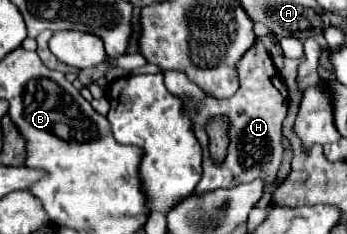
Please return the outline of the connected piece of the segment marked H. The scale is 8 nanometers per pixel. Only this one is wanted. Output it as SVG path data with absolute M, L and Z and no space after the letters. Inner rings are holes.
M256 39L254 45L242 55L242 59L236 63L236 73L240 87L232 97L216 99L207 95L195 83L188 80L186 73L179 71L166 71L164 83L170 93L186 101L186 105L204 105L198 113L192 117L196 119L196 138L201 144L202 156L202 179L196 185L196 193L212 191L218 187L234 187L238 183L262 179L264 189L272 185L280 185L278 171L284 159L284 135L282 135L282 119L288 109L288 89L280 81L280 73L272 63L270 53L264 49L264 45ZM212 117L226 117L228 119L228 151L222 161L216 161L210 157L208 148L208 136L205 125Z

